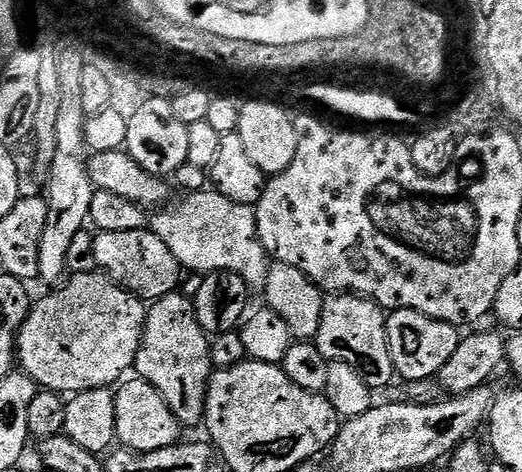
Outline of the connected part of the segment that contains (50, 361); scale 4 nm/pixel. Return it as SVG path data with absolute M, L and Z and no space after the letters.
M98 270L74 274L64 279L61 286L48 292L51 292L48 296L36 299L32 303L31 312L19 331L18 367L28 372L40 389L60 394L111 388L116 382L122 381L135 367L143 327L147 321L148 305Z

